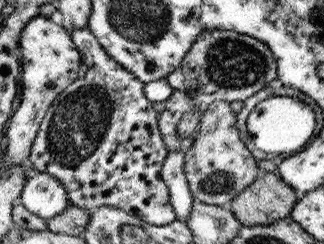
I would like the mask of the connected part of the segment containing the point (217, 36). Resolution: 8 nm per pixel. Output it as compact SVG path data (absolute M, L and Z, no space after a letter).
M205 30L193 42L179 67L166 75L167 82L173 90L183 91L189 95L195 108L183 116L177 126L177 135L188 138L194 135L203 112L211 103L223 101L245 101L256 95L277 78L276 59L272 51L259 39L240 34L233 30Z

